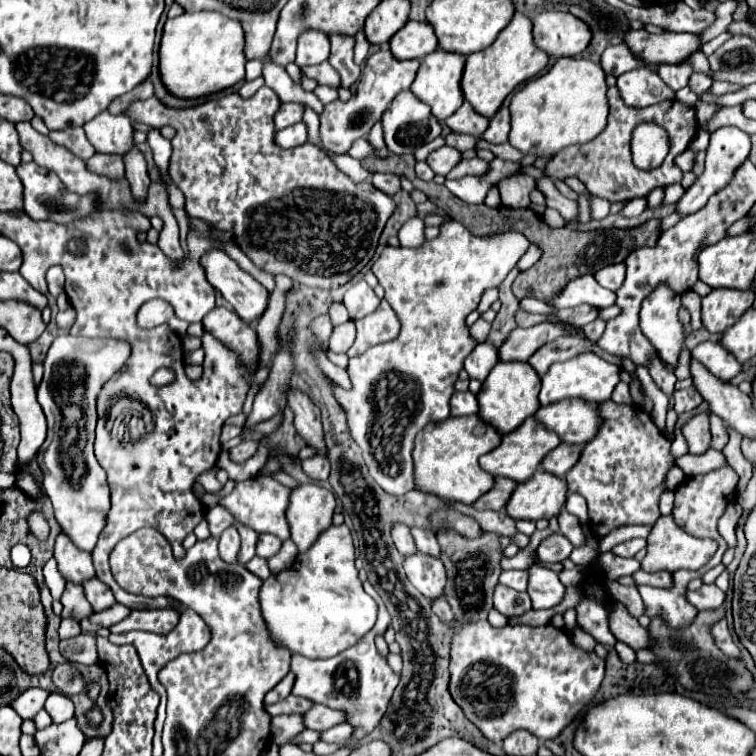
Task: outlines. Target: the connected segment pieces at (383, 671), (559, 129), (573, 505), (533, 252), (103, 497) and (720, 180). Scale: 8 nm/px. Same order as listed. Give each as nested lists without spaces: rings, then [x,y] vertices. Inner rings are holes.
[[[365,581],[363,589],[375,597],[375,603],[379,607],[379,615],[377,615],[377,623],[375,627],[353,647],[349,647],[347,651],[331,657],[331,659],[307,659],[303,655],[293,655],[291,657],[291,671],[295,673],[295,685],[293,685],[293,695],[297,697],[305,697],[313,703],[321,703],[327,705],[331,709],[337,711],[345,711],[345,723],[349,723],[353,727],[351,733],[351,741],[359,741],[365,735],[369,735],[381,721],[381,717],[387,711],[389,699],[393,695],[393,689],[399,683],[399,675],[393,673],[393,669],[387,665],[387,661],[379,655],[373,637],[377,633],[385,633],[385,629],[391,623],[391,617],[381,601],[381,597],[377,595],[377,591],[371,589],[371,583]]]
[[[579,57],[559,59],[545,75],[531,79],[511,99],[509,143],[523,155],[549,157],[571,145],[595,139],[607,127],[609,103],[605,71],[599,63]]]
[[[569,493],[567,497],[567,503],[565,503],[565,509],[573,515],[577,515],[581,519],[581,523],[589,523],[589,515],[587,515],[587,503],[581,495],[577,493]]]
[[[529,245],[529,247],[527,247],[527,251],[521,255],[521,259],[517,261],[517,265],[515,265],[515,267],[517,267],[519,271],[529,269],[529,267],[537,261],[537,257],[539,257],[539,249],[537,249],[535,245]]]
[[[59,335],[53,345],[49,347],[49,353],[45,357],[45,373],[43,381],[37,387],[37,401],[43,407],[43,413],[47,417],[47,441],[37,451],[37,465],[43,473],[43,491],[51,499],[55,509],[55,519],[63,527],[69,537],[73,537],[73,543],[79,545],[85,551],[91,551],[97,543],[99,529],[105,527],[105,513],[109,511],[109,485],[105,481],[105,471],[97,463],[93,455],[93,441],[95,441],[95,423],[97,423],[97,395],[103,389],[103,385],[127,363],[131,355],[131,345],[127,341],[117,339],[85,339],[85,337],[73,337],[73,335]]]
[[[721,127],[715,133],[711,133],[711,143],[707,149],[707,161],[705,161],[705,173],[699,175],[699,179],[685,191],[685,195],[675,203],[677,213],[681,217],[687,217],[691,213],[697,213],[707,199],[717,193],[719,189],[723,189],[729,183],[729,177],[733,177],[737,165],[741,165],[741,161],[745,161],[749,157],[751,151],[751,135],[737,129],[737,127]]]

